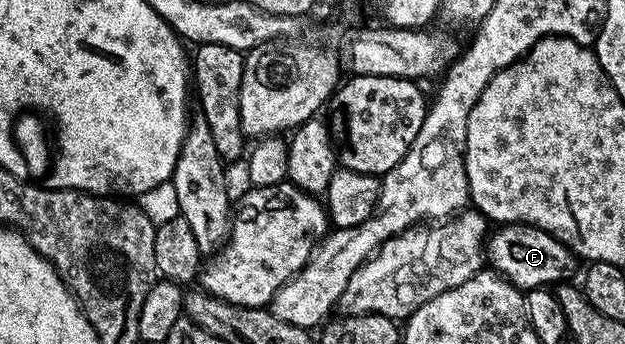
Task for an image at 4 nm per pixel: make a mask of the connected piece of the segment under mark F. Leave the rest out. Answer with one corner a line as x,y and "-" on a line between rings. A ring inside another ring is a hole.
507,223
497,228
498,232
489,236
484,248
485,258
495,272
511,285
525,293
537,287
549,288
571,278
576,256
569,247
564,246
555,235
527,223

